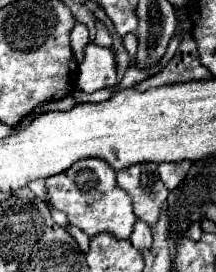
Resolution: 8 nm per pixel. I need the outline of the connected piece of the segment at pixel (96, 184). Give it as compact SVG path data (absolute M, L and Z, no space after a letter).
M99 159L77 161L67 173L59 173L55 177L45 179L47 189L47 205L51 209L65 211L69 221L85 231L91 237L99 233L109 233L115 239L129 239L133 233L133 225L137 221L131 209L131 197L117 185L115 171Z

